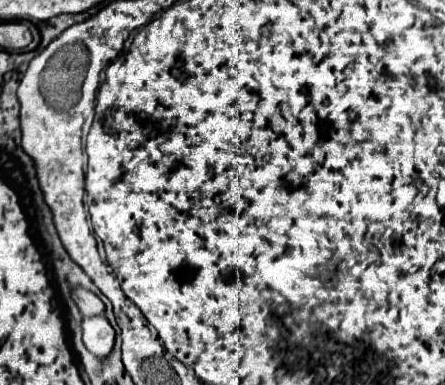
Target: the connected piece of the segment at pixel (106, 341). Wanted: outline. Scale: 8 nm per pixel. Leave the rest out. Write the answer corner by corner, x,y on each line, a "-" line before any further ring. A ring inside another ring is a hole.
105,315
99,317
83,317
83,343
85,347
97,355
97,357
107,357
113,349
115,343
115,331
109,325

